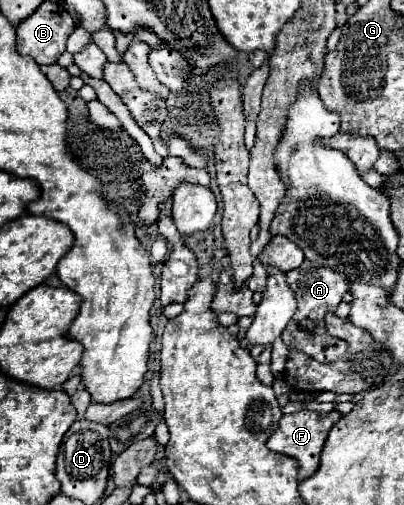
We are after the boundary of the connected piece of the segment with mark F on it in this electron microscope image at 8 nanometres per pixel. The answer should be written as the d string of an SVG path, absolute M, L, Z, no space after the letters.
M299 410L295 414L283 416L279 422L277 432L267 440L267 448L285 456L291 456L299 462L299 480L309 478L315 470L317 470L317 462L319 462L319 454L321 454L324 442L331 430L331 426L335 422L339 422L341 414L337 410L329 412L329 414L317 414L311 410Z

